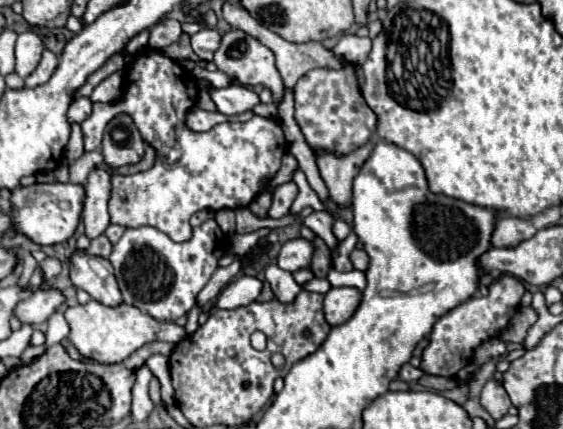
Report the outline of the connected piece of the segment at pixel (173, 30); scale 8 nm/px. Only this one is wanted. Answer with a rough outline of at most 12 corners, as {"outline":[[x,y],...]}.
{"outline":[[161,19],[149,29],[149,47],[161,51],[181,37],[181,23]]}

